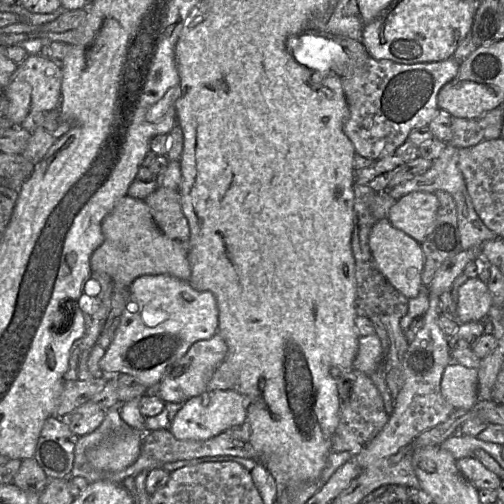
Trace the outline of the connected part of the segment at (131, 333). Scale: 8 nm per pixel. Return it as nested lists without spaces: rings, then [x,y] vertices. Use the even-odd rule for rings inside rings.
[[[168,274],[142,275],[130,284],[129,299],[99,366],[105,375],[128,374],[147,388],[154,387],[161,381],[167,367],[184,356],[195,342],[208,339],[217,332],[218,307],[212,292],[196,290],[189,281]]]

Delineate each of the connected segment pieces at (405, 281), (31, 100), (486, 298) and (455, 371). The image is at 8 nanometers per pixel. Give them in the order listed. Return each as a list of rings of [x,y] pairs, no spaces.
[[[388,218],[376,222],[371,229],[369,248],[379,271],[407,299],[417,297],[424,290],[422,283],[424,253],[421,244],[405,232],[395,228]]]
[[[44,53],[27,55],[9,79],[8,108],[5,117],[15,126],[21,126],[31,111],[49,112],[56,109],[61,100],[61,79],[61,65],[53,62]]]
[[[471,278],[459,288],[457,320],[459,324],[484,321],[493,309],[488,285],[479,278]]]
[[[452,361],[443,371],[440,388],[456,410],[469,410],[479,401],[478,370]]]

